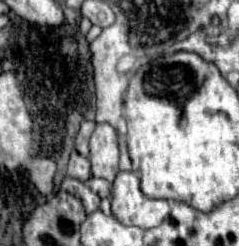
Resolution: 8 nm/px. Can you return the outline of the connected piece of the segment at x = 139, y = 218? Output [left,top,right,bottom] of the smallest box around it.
[112,172,172,230]

